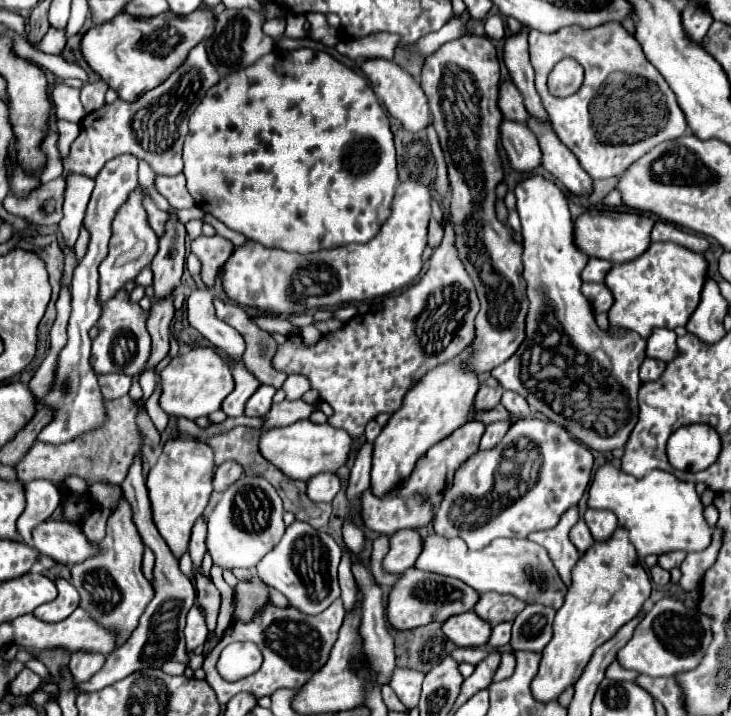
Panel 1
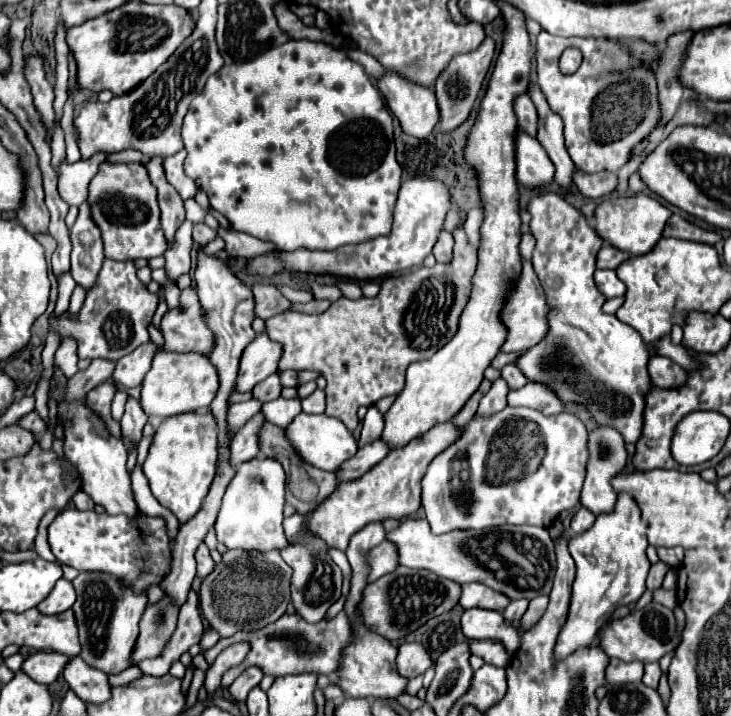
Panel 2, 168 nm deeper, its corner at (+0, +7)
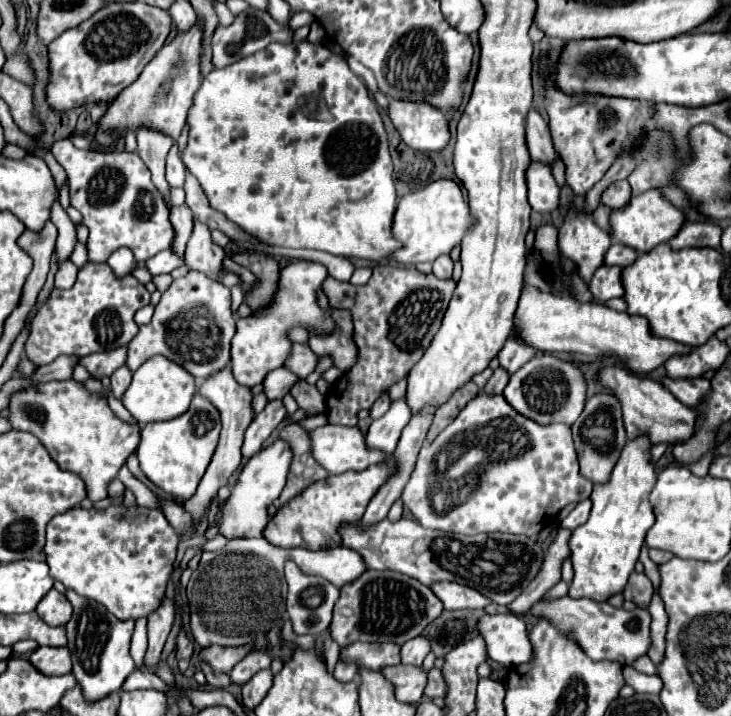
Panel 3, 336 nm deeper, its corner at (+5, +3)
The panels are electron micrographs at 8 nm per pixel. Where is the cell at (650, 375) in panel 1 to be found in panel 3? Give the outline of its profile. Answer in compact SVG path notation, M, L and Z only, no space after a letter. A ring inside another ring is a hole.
M663 376L661 384L673 394L677 396L679 402L687 404L687 406L697 406L703 396L709 390L709 380L705 378L691 378L691 380L675 380L675 378L667 378Z

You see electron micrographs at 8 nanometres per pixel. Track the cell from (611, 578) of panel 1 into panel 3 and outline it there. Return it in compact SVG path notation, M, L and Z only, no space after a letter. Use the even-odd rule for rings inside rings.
M627 440L617 466L613 468L609 484L593 486L591 502L593 510L581 528L569 538L571 562L573 562L573 584L569 588L571 598L591 598L607 602L609 596L621 594L635 570L647 530L653 526L655 516L651 512L649 494L655 482L655 468L649 462L649 440Z

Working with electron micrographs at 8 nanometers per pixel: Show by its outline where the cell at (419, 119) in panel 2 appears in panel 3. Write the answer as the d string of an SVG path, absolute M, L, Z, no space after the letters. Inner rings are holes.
M391 100L387 114L401 134L401 140L413 150L433 152L445 148L449 142L445 114L427 102Z

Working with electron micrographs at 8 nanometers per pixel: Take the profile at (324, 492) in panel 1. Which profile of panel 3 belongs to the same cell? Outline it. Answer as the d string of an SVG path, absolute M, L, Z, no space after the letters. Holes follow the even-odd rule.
M405 398L393 402L383 418L371 422L369 432L365 436L367 448L381 450L383 454L393 454L401 438L401 432L409 424L409 420L411 420L411 412L405 404Z

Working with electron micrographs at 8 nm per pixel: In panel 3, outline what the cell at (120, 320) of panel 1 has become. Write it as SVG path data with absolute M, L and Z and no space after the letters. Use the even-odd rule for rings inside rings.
M87 264L79 270L77 282L69 290L53 290L31 322L29 340L25 342L27 358L37 364L49 364L59 356L89 356L95 352L127 346L139 330L133 316L149 304L149 292L133 276L117 278L107 264Z

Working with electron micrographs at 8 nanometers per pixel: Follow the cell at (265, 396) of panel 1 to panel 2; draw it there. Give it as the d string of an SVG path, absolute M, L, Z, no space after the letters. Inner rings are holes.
M272 374L268 376L266 380L262 380L260 384L254 386L254 398L260 400L260 402L270 402L270 400L276 400L280 396L280 390L282 390L282 382L280 382L280 374Z

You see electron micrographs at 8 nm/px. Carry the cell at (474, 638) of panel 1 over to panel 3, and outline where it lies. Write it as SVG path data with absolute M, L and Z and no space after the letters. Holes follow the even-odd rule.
M485 614L477 622L477 630L495 662L509 668L531 660L533 650L523 618L515 614Z

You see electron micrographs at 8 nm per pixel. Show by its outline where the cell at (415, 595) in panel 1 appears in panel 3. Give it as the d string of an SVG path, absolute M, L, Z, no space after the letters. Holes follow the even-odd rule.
M367 570L353 584L341 590L331 620L331 636L339 646L351 642L393 642L405 644L419 636L443 612L443 602L433 590L419 580L403 576L401 572Z

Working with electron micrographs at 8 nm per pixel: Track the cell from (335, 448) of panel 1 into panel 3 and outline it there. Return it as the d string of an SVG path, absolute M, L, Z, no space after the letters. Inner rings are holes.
M325 424L311 430L309 440L313 458L329 474L343 474L349 470L361 472L385 458L383 452L365 448L365 438L357 426Z

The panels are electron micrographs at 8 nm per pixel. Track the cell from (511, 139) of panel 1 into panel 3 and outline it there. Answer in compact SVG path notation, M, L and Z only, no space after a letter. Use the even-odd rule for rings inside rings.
M531 160L525 176L529 188L527 198L535 212L551 212L553 208L559 206L559 186L547 164Z

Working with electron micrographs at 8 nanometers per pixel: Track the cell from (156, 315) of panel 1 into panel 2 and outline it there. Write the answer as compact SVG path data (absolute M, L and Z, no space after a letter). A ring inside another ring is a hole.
M184 220L184 224L176 230L172 246L164 254L166 270L168 270L168 276L172 280L178 280L180 274L190 270L190 266L192 266L192 258L190 258L192 246L194 246L194 240L192 240L192 222Z

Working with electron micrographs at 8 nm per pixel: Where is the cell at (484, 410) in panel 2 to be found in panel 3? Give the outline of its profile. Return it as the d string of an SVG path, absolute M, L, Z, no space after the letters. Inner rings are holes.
M497 368L497 370L493 372L493 376L489 378L489 382L485 384L483 392L485 392L487 396L497 396L497 394L503 394L503 388L507 386L507 382L509 382L507 372L503 372L503 368Z

